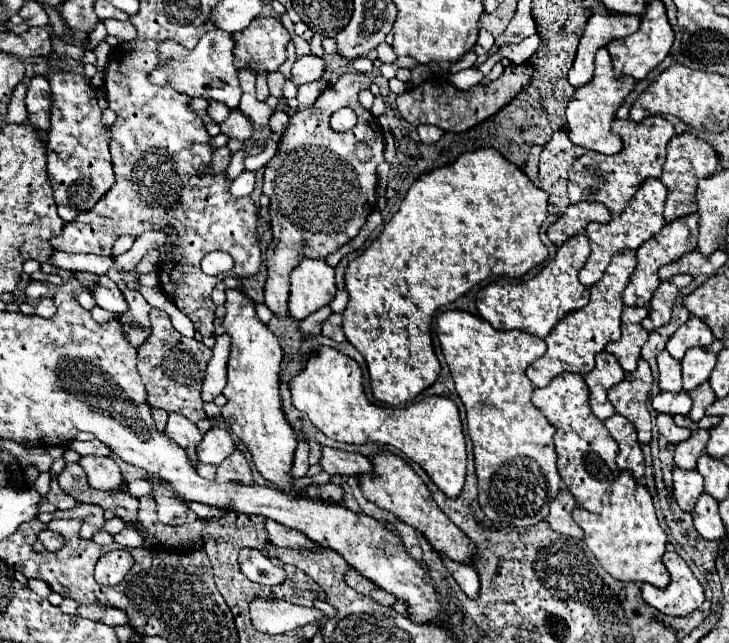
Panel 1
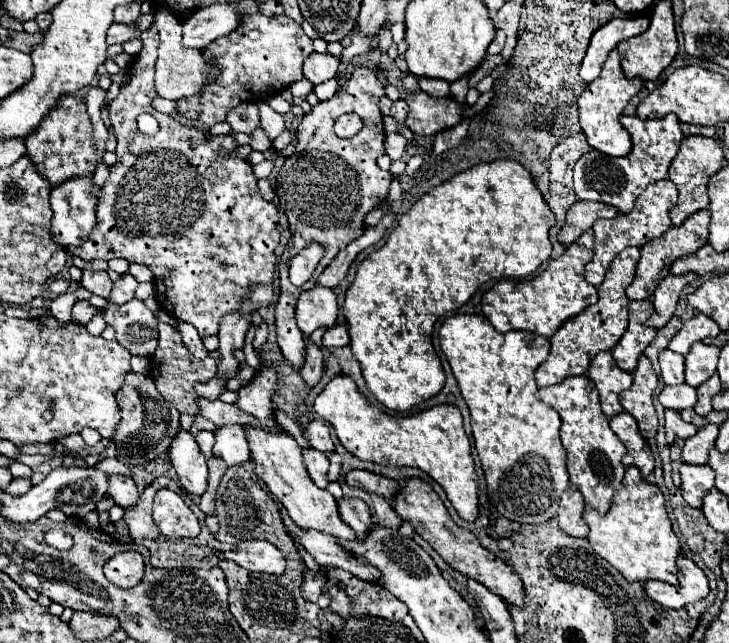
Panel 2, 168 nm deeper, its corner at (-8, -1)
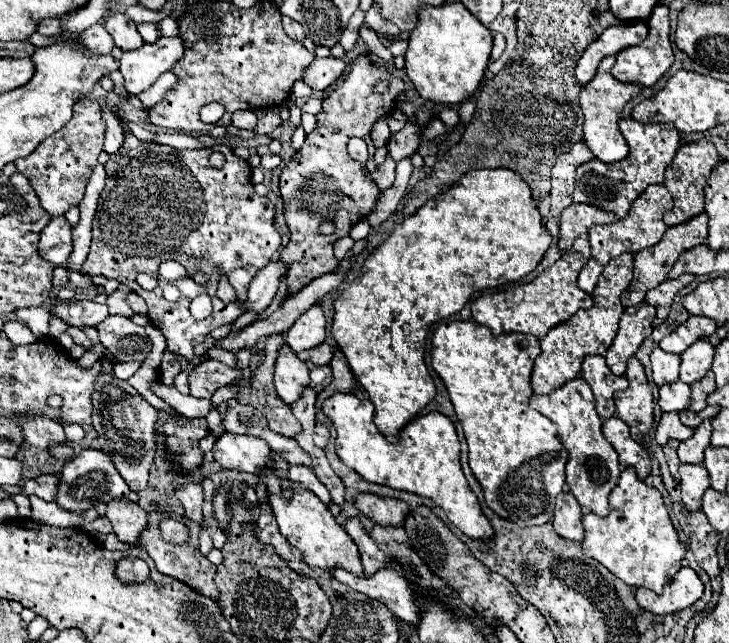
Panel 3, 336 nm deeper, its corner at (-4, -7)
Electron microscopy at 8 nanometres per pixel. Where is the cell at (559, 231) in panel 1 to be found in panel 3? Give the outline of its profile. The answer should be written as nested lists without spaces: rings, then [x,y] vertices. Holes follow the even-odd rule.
[[[572,203],[562,211],[560,217],[560,239],[558,247],[562,251],[568,251],[572,247],[572,241],[580,235],[584,235],[592,225],[598,223],[614,223],[616,217],[610,211],[586,205],[586,203]]]

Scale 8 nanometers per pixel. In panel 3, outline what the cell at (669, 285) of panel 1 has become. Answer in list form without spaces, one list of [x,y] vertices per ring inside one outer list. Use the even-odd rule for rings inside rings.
[[[680,275],[678,279],[666,279],[662,281],[658,287],[650,289],[646,295],[646,303],[650,303],[652,307],[656,307],[656,319],[654,325],[660,325],[666,321],[668,313],[670,313],[670,305],[676,297],[676,293],[680,289],[684,289],[688,283],[694,281],[694,275]]]

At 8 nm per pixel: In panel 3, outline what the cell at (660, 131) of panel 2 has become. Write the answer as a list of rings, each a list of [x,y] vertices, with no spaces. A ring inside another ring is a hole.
[[[622,119],[620,131],[624,133],[630,153],[626,155],[624,161],[618,161],[618,163],[602,163],[598,159],[582,163],[576,173],[574,201],[606,209],[616,217],[626,217],[634,199],[648,185],[664,181],[664,169],[672,163],[676,149],[680,147],[680,133],[672,123],[642,125],[636,119]]]

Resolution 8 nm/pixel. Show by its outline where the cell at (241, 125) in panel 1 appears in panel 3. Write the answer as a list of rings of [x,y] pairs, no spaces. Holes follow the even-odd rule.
[[[246,109],[246,111],[236,111],[236,113],[232,115],[232,123],[234,123],[236,127],[240,127],[240,129],[254,131],[256,121],[258,121],[258,119],[256,119],[254,111],[250,111],[250,109]]]

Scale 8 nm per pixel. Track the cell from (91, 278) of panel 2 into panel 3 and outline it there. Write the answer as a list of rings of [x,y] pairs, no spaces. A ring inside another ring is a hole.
[[[66,267],[66,269],[68,269],[68,279],[70,279],[70,283],[72,283],[74,287],[78,287],[78,289],[88,289],[88,287],[92,287],[92,281],[90,281],[86,275],[82,275],[82,273],[78,273],[78,271],[70,269],[70,267]]]

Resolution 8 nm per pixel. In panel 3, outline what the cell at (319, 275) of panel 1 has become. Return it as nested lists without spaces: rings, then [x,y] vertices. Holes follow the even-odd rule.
[[[320,305],[310,307],[298,321],[286,331],[286,343],[294,353],[320,345],[326,337],[326,319]]]

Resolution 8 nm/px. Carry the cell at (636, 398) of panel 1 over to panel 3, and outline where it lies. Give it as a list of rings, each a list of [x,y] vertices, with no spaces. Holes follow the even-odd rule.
[[[636,357],[628,359],[628,369],[626,369],[626,379],[630,381],[628,389],[616,391],[616,411],[620,419],[624,419],[630,427],[630,433],[634,441],[642,441],[642,437],[648,433],[648,429],[654,423],[652,409],[652,389],[646,381],[646,373],[642,363]]]

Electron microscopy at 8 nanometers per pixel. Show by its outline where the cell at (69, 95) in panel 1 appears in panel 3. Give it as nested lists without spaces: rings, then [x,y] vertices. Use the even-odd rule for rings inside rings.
[[[54,217],[40,231],[38,253],[44,261],[54,263],[54,267],[64,267],[72,253],[72,227],[66,217]]]

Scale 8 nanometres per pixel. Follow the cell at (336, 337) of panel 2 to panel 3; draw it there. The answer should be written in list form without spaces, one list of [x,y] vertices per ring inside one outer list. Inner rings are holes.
[[[322,343],[322,345],[314,347],[314,349],[310,349],[310,361],[314,365],[328,365],[330,359],[332,359],[332,347],[330,345]]]

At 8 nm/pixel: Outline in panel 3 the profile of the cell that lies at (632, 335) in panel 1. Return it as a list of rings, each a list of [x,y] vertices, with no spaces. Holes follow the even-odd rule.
[[[640,303],[638,307],[626,307],[620,319],[618,335],[612,347],[606,351],[604,359],[614,375],[624,375],[626,361],[638,351],[640,343],[652,333],[652,319],[656,311],[648,303]]]

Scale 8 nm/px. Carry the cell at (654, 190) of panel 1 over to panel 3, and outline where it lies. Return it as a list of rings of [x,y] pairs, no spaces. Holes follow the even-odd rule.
[[[652,183],[648,189],[644,189],[636,199],[634,203],[630,205],[630,211],[626,217],[616,217],[614,223],[610,225],[594,225],[590,231],[588,231],[588,239],[590,239],[590,247],[592,247],[592,255],[588,259],[588,263],[580,269],[580,275],[578,275],[578,287],[586,293],[592,293],[596,283],[598,283],[598,277],[602,273],[602,269],[606,267],[606,263],[622,253],[636,253],[640,249],[646,249],[646,247],[652,247],[656,245],[662,235],[666,233],[666,225],[662,221],[662,215],[664,211],[670,211],[672,209],[672,197],[668,193],[662,183]]]

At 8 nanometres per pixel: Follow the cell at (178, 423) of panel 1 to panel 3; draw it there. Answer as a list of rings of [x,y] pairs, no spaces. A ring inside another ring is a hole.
[[[198,483],[182,485],[176,489],[176,497],[184,505],[184,517],[188,517],[194,523],[202,523],[202,501],[204,501],[202,485]]]

